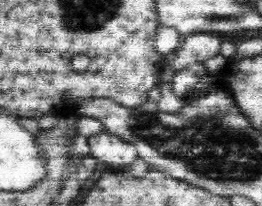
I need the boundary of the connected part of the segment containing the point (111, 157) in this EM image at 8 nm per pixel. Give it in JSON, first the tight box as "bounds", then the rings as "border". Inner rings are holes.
{"bounds":[88,132,139,168],"border":[[[100,132],[88,138],[91,156],[115,167],[127,168],[139,158],[136,147],[111,133]]]}

